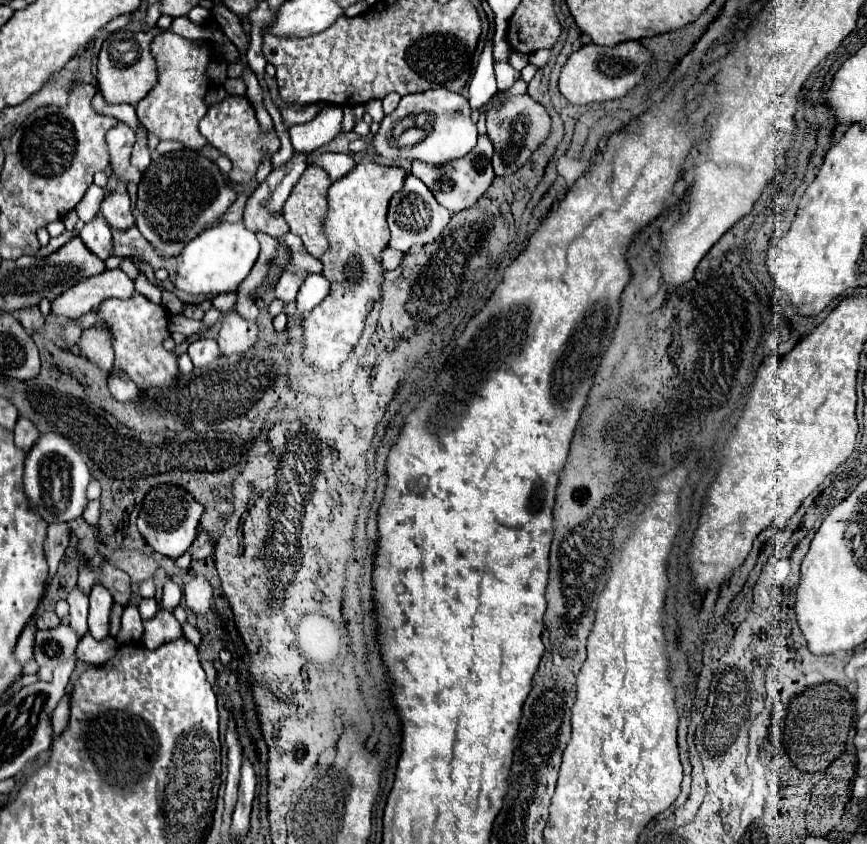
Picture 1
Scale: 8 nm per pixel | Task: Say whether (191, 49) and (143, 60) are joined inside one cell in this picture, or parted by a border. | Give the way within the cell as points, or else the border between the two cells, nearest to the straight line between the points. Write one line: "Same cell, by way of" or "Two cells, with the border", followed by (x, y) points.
Two cells, with the border (135, 107), (153, 90), (159, 79), (156, 58), (150, 49), (150, 43), (156, 36), (157, 30)

